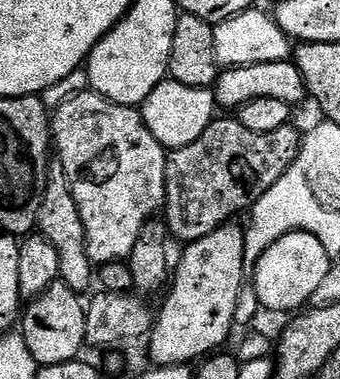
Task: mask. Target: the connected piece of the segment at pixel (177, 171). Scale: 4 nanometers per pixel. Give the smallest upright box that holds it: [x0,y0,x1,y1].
[164,118,303,242]

